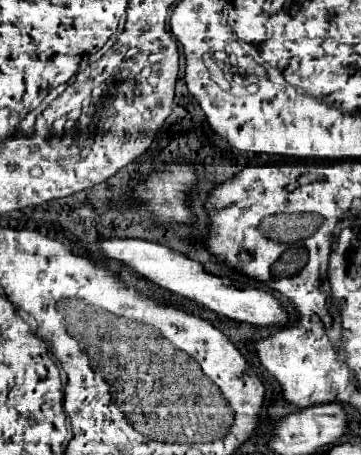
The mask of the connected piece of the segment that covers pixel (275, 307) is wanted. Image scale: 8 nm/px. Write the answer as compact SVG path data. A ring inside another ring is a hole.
M108 236L108 238L98 238L98 244L102 248L102 252L108 258L120 260L128 266L132 266L138 274L146 276L148 280L152 280L154 284L184 296L188 300L194 300L206 308L210 308L216 314L228 316L232 320L238 322L248 322L254 326L284 326L288 322L288 316L284 312L284 308L276 302L276 298L260 288L250 288L250 286L242 286L234 280L228 278L218 278L212 274L206 274L202 270L202 264L196 260L186 258L184 254L162 246L158 242L150 242L150 240L142 240L142 238L118 238L118 236Z

